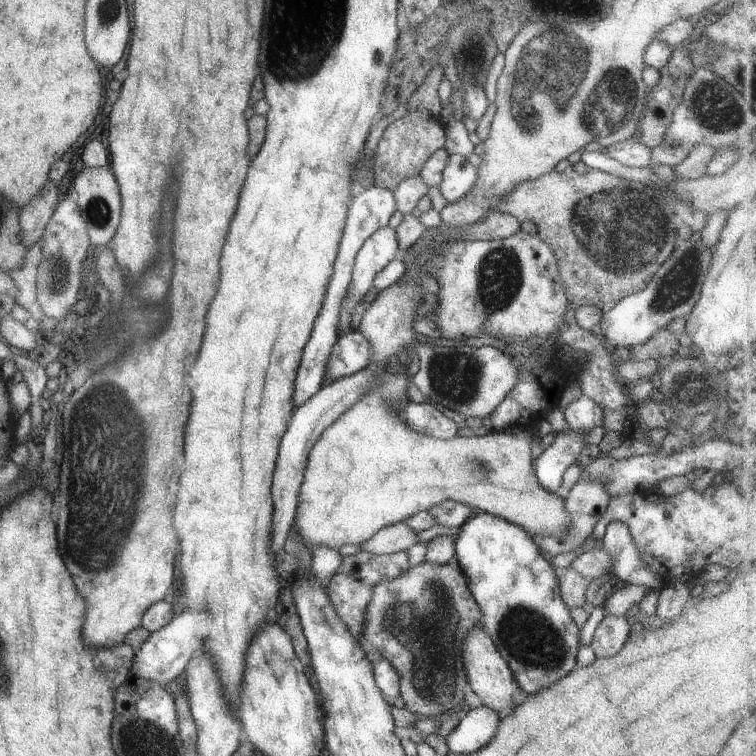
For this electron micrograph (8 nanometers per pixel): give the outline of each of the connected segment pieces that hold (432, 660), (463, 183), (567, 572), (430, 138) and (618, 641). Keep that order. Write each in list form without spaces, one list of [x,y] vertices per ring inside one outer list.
[[[454,558],[447,564],[429,564],[427,561],[415,564],[401,576],[391,580],[381,580],[371,588],[371,600],[365,610],[363,634],[358,641],[368,648],[376,649],[380,658],[387,662],[399,676],[399,692],[404,708],[417,714],[420,719],[433,718],[450,711],[463,699],[463,687],[466,683],[466,672],[462,664],[462,642],[467,632],[480,623],[479,607],[467,586]]]
[[[459,154],[448,155],[447,164],[441,172],[438,190],[448,203],[463,196],[475,182],[475,167]]]
[[[552,566],[559,585],[561,600],[570,609],[575,607],[586,606],[585,589],[587,588],[588,579],[578,572],[575,572],[570,566]]]
[[[410,108],[404,116],[389,123],[382,132],[375,148],[373,159],[373,185],[393,191],[399,182],[407,178],[415,178],[422,169],[427,158],[442,148],[445,142],[444,124],[437,117],[430,117],[417,108]]]
[[[605,616],[595,627],[589,646],[597,658],[613,656],[623,648],[629,632],[625,617]]]

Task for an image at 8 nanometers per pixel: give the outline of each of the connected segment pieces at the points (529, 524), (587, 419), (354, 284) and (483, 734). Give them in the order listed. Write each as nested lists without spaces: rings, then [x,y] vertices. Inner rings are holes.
[[[431,242],[419,248],[413,258],[404,264],[404,273],[399,280],[413,282],[391,283],[383,290],[377,291],[369,307],[363,312],[358,330],[365,336],[371,346],[371,360],[368,366],[379,368],[379,384],[371,386],[367,394],[363,394],[351,408],[348,408],[332,422],[315,441],[307,454],[303,480],[299,485],[295,516],[292,518],[293,528],[297,536],[303,540],[305,548],[327,546],[337,548],[343,544],[361,544],[371,538],[377,529],[395,524],[409,518],[411,514],[427,511],[429,506],[439,504],[443,500],[451,500],[466,504],[478,511],[499,516],[511,524],[521,527],[530,536],[561,536],[569,528],[569,516],[565,512],[563,500],[553,492],[546,492],[539,486],[534,472],[531,470],[531,440],[529,429],[520,429],[517,434],[509,432],[489,431],[483,436],[453,437],[439,440],[413,432],[399,420],[398,405],[407,396],[407,363],[409,358],[405,350],[417,342],[413,330],[415,310],[421,302],[421,294],[425,288],[419,282],[428,276],[423,270],[425,262],[435,256],[445,244]]]
[[[585,395],[569,402],[567,408],[563,410],[563,414],[567,426],[573,430],[588,431],[590,428],[602,424],[603,412],[601,412],[601,406],[595,404]]]
[[[385,225],[375,230],[357,251],[351,282],[341,299],[340,311],[338,314],[337,329],[339,334],[350,329],[351,310],[361,297],[369,290],[373,277],[393,257],[400,255],[397,244],[397,236],[394,229]]]
[[[487,706],[469,710],[459,716],[459,722],[444,738],[449,753],[469,754],[481,748],[495,736],[502,714],[491,712]]]

